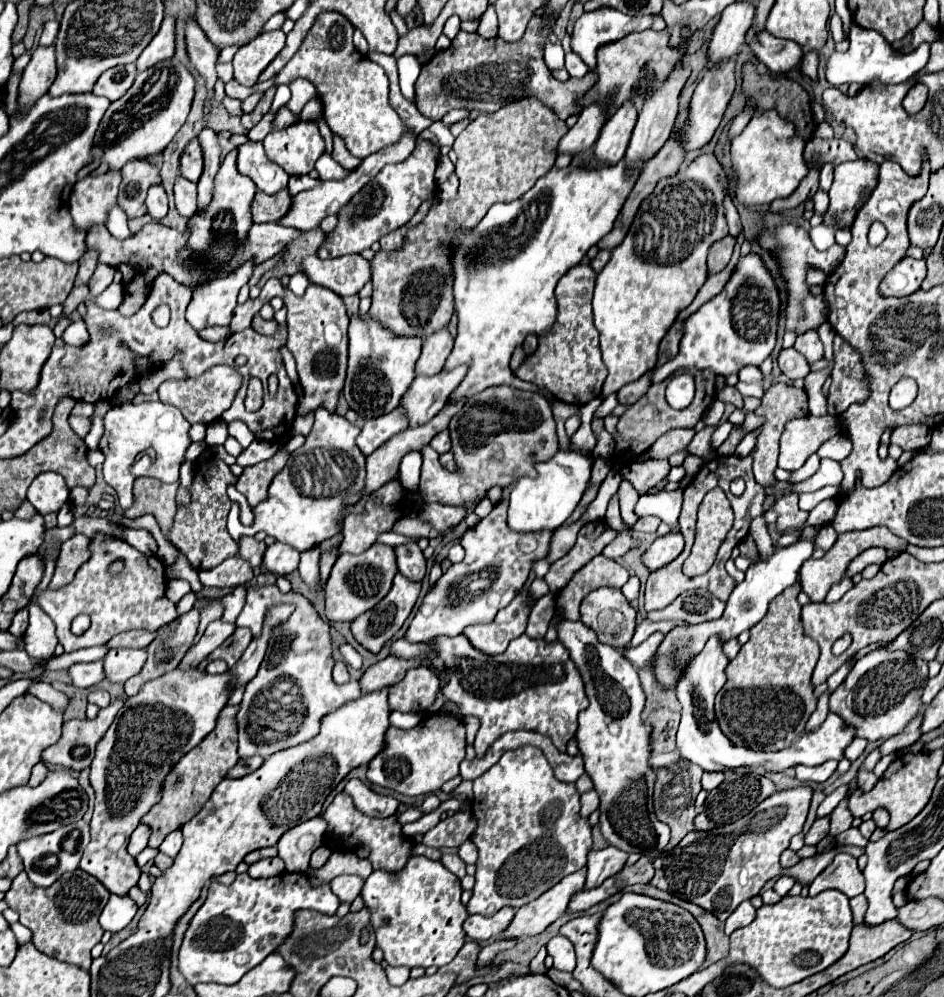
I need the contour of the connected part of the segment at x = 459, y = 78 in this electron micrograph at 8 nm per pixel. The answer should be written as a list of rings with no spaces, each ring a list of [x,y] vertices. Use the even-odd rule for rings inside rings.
[[[534,16],[528,22],[524,38],[518,42],[504,42],[502,38],[484,40],[478,34],[460,32],[452,42],[452,48],[436,52],[428,64],[422,66],[420,76],[414,84],[416,108],[430,120],[442,120],[446,112],[454,108],[468,108],[480,112],[496,112],[498,108],[514,102],[516,98],[526,98],[534,94],[540,102],[552,108],[560,120],[572,114],[580,114],[578,100],[596,84],[596,74],[588,72],[582,80],[558,82],[550,76],[544,62],[544,42],[552,32],[550,28],[540,28],[542,16]],[[474,104],[474,106],[472,106]]]

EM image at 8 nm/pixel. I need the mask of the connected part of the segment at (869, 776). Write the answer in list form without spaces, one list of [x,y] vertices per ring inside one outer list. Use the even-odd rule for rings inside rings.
[[[861,770],[858,774],[857,781],[858,787],[863,789],[865,792],[869,792],[878,782],[878,778],[872,772],[866,772]]]

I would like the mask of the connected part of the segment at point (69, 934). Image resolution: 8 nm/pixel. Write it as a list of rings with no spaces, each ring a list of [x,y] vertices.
[[[74,870],[60,876],[60,880],[56,880],[48,888],[34,886],[28,880],[28,874],[22,872],[14,878],[12,888],[6,892],[4,900],[20,914],[18,922],[32,932],[32,944],[42,954],[90,968],[90,950],[100,942],[104,932],[98,924],[98,916],[108,898],[110,896],[106,896],[106,888],[102,886],[102,882],[98,882],[84,870]]]

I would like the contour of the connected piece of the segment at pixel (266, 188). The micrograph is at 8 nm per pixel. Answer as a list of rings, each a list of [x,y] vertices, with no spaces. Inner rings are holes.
[[[248,142],[240,146],[238,164],[240,174],[248,176],[256,188],[266,194],[276,194],[280,188],[288,186],[288,174],[266,158],[262,142]]]

